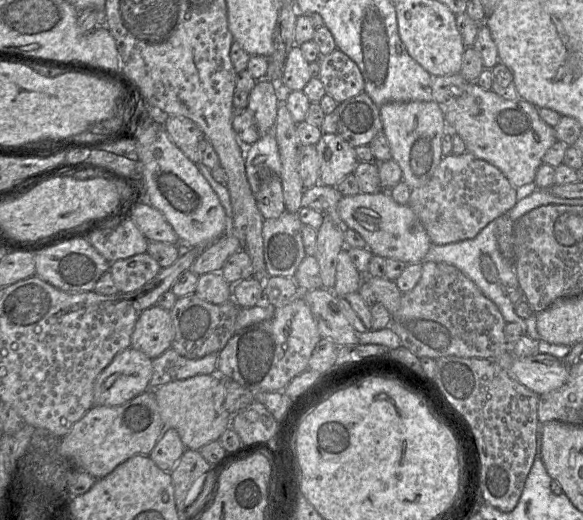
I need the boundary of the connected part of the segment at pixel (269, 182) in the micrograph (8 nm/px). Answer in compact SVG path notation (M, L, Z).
M270 169L258 170L258 190L254 193L257 207L264 219L275 219L286 212L279 175Z

